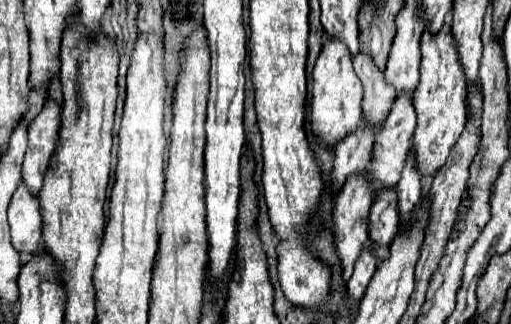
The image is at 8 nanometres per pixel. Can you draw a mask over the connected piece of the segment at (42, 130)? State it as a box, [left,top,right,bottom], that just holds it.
[21,100,61,196]

